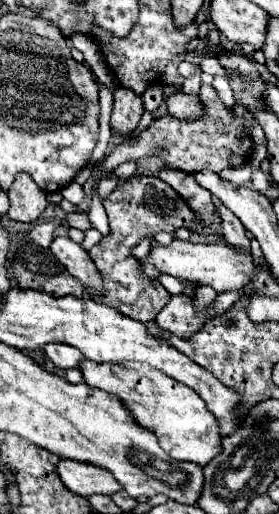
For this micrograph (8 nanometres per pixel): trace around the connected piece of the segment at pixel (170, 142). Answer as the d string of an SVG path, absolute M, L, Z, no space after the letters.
M212 86L200 88L200 102L204 106L204 118L181 120L166 114L160 118L154 118L152 124L140 132L138 138L124 140L120 146L114 148L114 152L102 160L92 176L106 172L112 172L116 166L128 160L138 160L146 156L158 156L162 162L176 164L184 172L200 172L208 168L210 172L220 172L224 168L238 168L252 160L254 142L250 136L250 128L246 122L242 122L238 116L234 116L232 110L224 106L224 102L218 98L216 90Z

